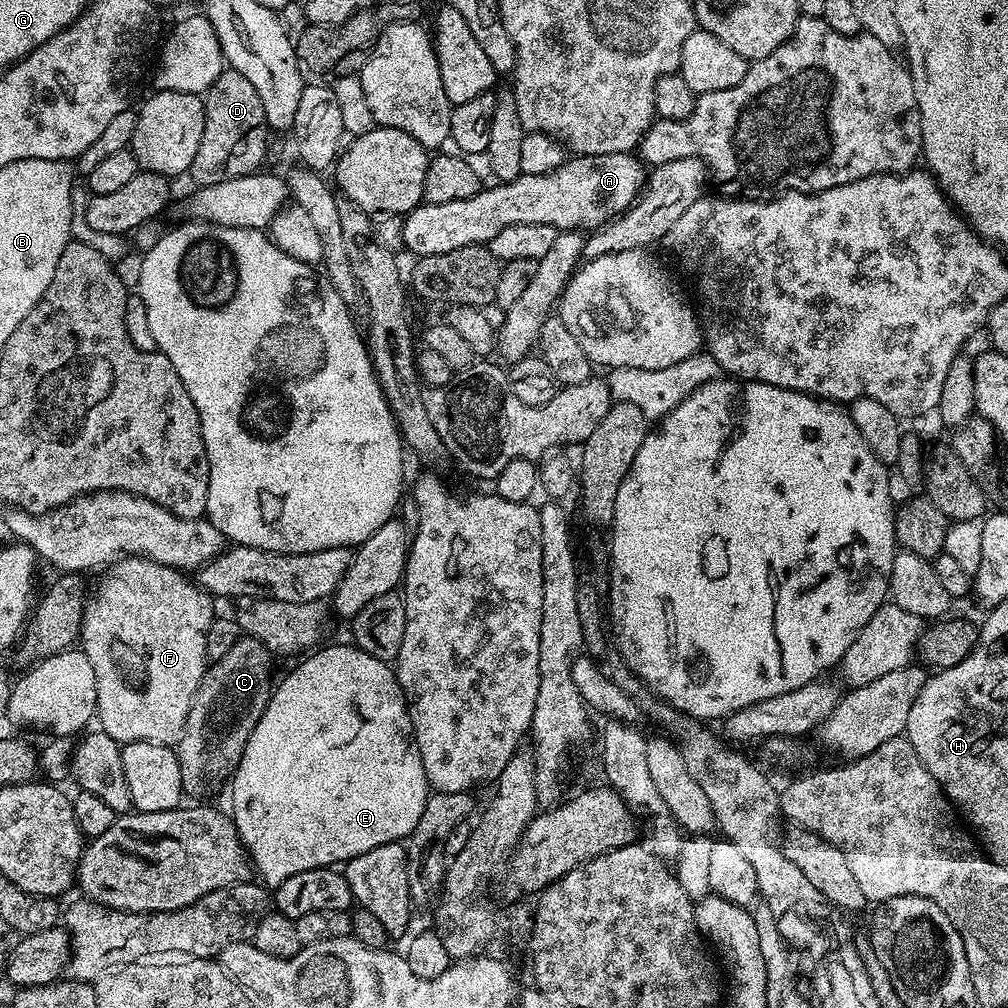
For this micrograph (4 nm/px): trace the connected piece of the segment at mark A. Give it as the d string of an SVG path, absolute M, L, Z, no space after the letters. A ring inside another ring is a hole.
M619 152L609 156L573 155L550 172L523 173L513 180L493 183L493 188L481 187L480 192L474 194L474 198L462 198L462 202L422 202L404 216L404 248L416 252L417 257L446 254L446 250L458 250L458 246L487 245L494 238L494 234L506 230L506 226L519 224L549 224L558 230L595 230L609 220L615 220L635 204L645 179L645 165L639 155L632 152Z

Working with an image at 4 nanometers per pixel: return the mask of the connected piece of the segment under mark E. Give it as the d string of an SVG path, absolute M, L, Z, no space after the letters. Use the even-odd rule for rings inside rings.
M347 643L332 644L329 648L317 647L315 651L301 659L305 660L281 684L279 681L273 687L266 710L262 718L258 718L258 726L254 726L246 742L246 750L242 750L242 758L238 762L236 771L232 773L230 815L232 821L236 823L240 843L244 845L244 851L255 875L268 886L286 882L286 878L294 874L302 874L306 870L343 865L358 854L366 854L366 850L374 850L374 846L407 841L414 828L418 826L418 818L422 818L422 810L430 795L426 770L422 766L422 758L418 754L418 746L412 736L408 703L404 700L400 689L395 667L387 660L379 660L366 654L366 650L357 648L355 643Z

